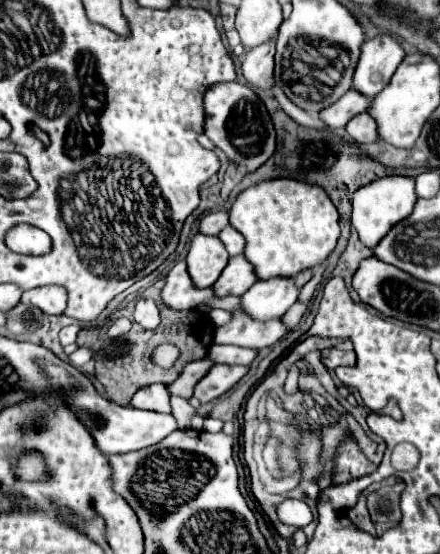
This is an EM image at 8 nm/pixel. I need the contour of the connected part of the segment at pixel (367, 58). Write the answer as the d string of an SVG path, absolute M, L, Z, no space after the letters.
M388 35L366 41L352 77L352 89L368 95L368 99L376 97L386 87L404 55L400 43Z

